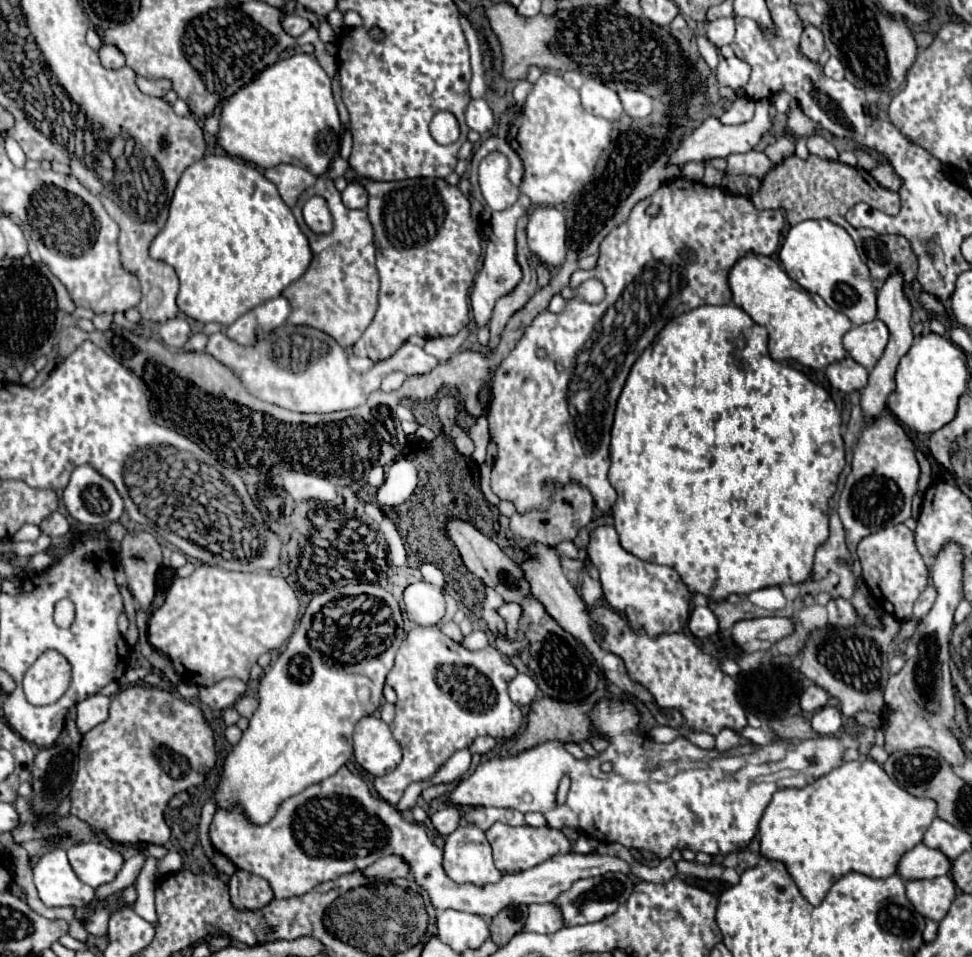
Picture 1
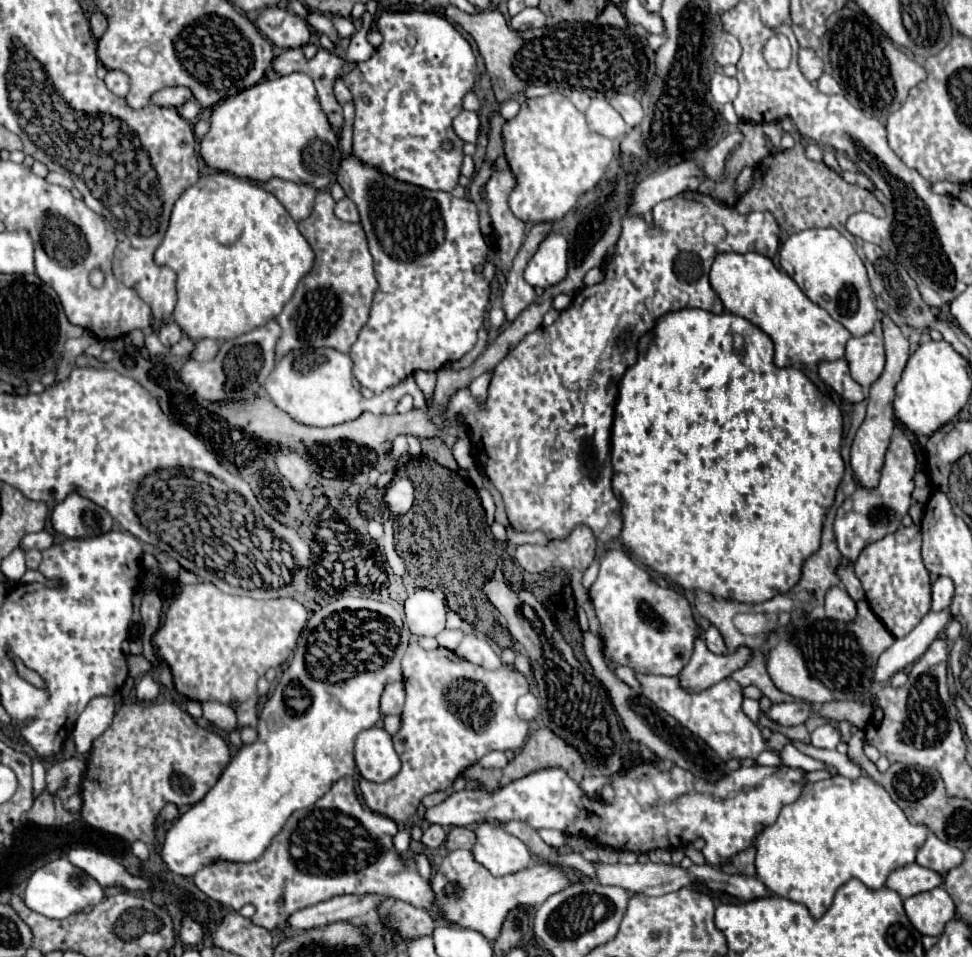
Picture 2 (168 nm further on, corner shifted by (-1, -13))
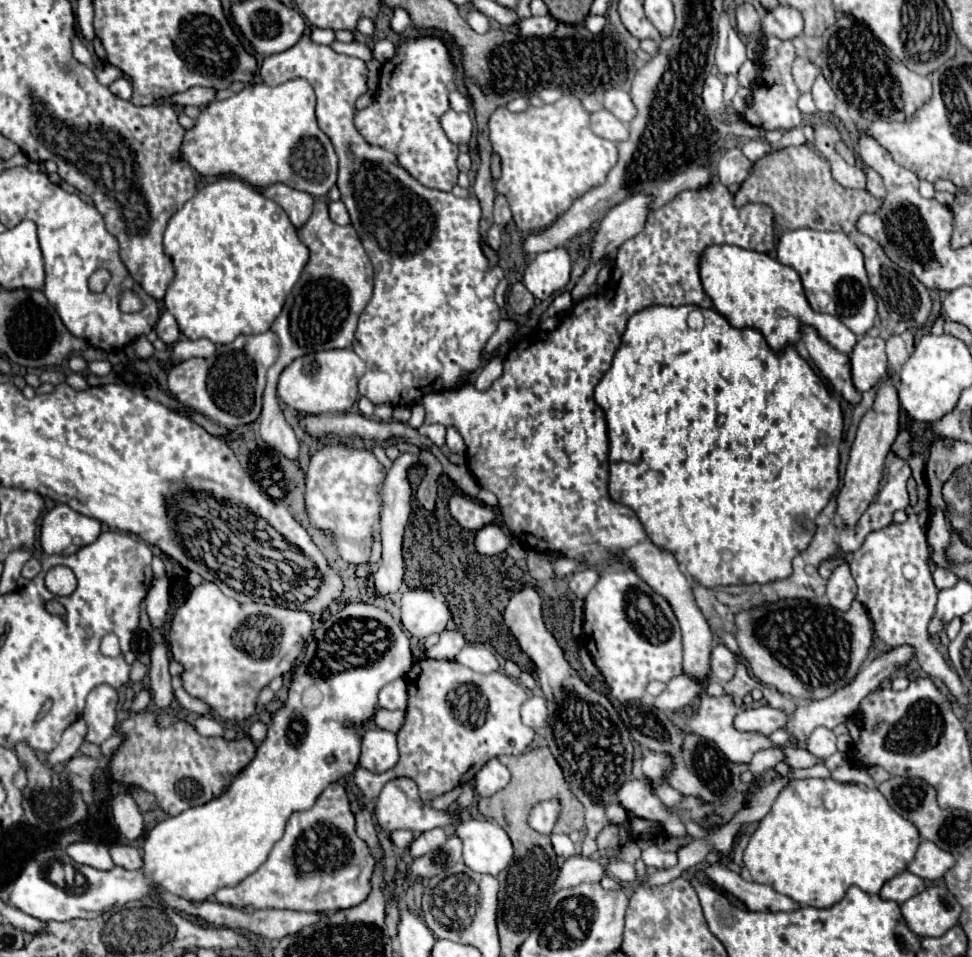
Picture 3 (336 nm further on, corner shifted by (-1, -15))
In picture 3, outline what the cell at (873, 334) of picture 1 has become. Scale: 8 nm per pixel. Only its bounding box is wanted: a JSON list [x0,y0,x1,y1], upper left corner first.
[850,336,886,392]

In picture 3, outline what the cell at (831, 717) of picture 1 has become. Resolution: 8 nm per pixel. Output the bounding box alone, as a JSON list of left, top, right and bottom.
[806,728,836,758]

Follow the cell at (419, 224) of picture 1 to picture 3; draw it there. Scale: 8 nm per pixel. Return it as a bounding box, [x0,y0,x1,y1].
[260,34,504,406]

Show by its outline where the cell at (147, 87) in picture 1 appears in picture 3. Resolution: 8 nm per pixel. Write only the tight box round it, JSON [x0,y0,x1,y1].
[170,88,216,106]

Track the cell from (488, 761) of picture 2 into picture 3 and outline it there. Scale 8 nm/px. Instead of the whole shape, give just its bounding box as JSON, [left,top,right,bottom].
[476,758,510,796]

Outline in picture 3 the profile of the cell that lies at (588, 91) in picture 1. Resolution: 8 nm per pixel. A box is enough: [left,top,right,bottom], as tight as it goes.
[590,108,628,142]

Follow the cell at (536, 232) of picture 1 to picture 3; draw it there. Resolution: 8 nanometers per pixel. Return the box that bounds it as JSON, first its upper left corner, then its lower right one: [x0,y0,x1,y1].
[522,246,572,300]

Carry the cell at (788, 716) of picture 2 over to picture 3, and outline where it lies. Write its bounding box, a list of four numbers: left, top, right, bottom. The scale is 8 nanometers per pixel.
[734,706,788,734]

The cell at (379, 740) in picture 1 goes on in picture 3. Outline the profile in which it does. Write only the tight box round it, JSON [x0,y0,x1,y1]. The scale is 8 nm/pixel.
[360,728,398,774]

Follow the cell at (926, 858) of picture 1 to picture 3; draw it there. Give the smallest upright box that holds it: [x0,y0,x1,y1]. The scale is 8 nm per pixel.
[880,872,926,904]

